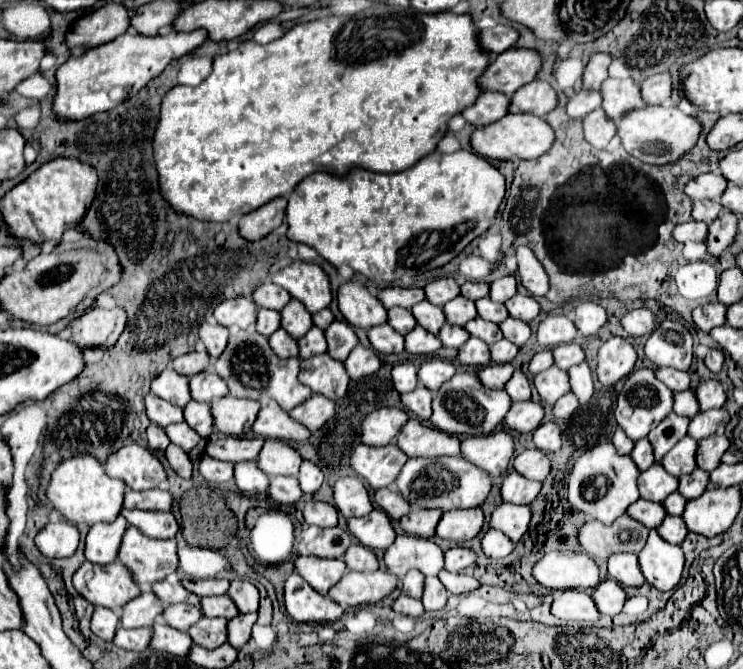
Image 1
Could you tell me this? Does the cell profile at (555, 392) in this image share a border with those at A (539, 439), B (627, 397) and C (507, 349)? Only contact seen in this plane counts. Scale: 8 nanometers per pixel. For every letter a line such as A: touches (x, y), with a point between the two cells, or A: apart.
A: apart
B: apart
C: apart

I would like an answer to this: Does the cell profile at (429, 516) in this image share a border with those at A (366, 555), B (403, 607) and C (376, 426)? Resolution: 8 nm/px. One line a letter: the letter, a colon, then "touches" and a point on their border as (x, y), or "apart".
A: apart
B: apart
C: apart

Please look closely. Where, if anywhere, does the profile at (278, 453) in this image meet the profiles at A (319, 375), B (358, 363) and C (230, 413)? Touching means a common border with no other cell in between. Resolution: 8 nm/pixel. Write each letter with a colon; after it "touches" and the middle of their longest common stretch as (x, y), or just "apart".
A: apart
B: apart
C: apart

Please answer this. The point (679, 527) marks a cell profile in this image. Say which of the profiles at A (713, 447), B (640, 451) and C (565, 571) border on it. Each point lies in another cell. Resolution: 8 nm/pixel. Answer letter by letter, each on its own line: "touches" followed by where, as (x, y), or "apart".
A: apart
B: apart
C: apart

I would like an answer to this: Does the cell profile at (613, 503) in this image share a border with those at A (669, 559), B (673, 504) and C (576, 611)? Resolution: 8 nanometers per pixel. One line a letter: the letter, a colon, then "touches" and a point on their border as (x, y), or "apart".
A: apart
B: apart
C: apart

